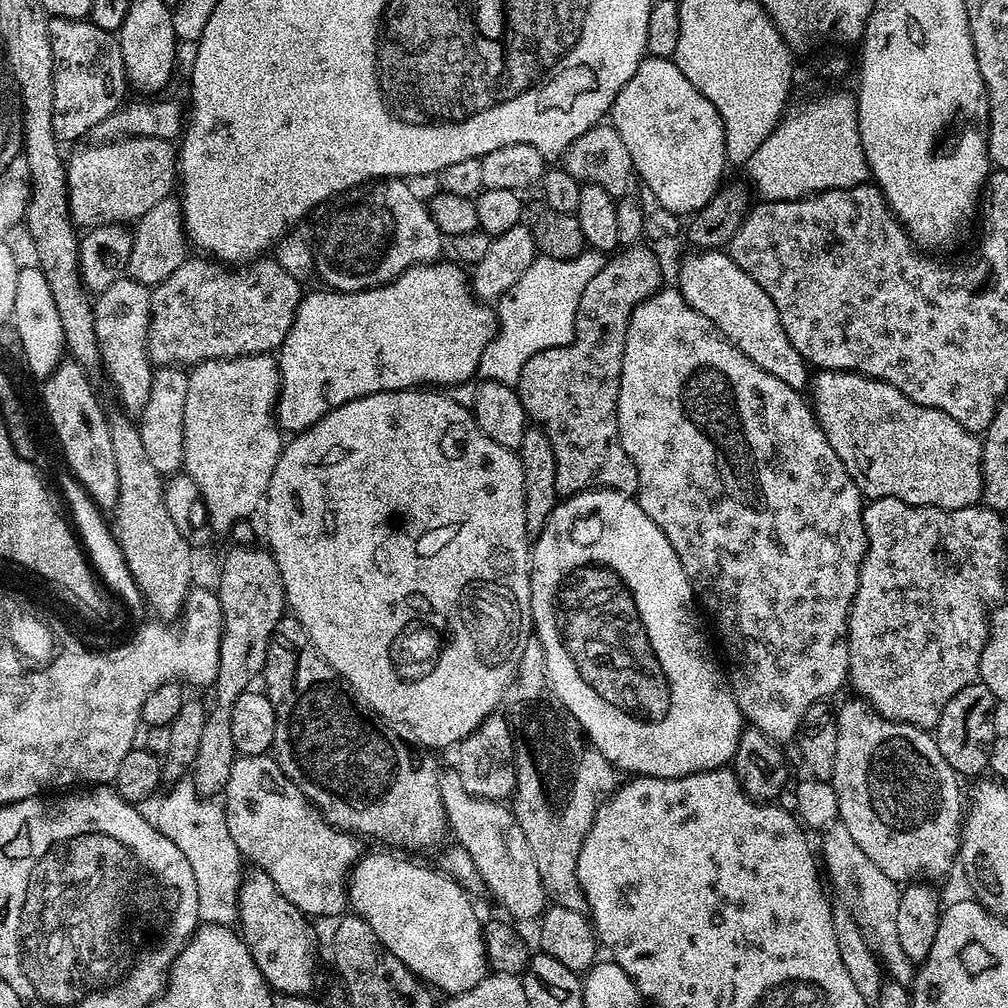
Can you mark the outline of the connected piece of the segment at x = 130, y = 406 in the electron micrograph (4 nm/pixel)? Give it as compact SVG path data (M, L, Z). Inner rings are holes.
M131 278L115 280L103 294L94 300L96 309L96 337L100 346L100 359L103 371L108 371L120 400L124 403L123 411L128 414L140 414L147 404L151 392L154 365L149 359L149 329L148 315L152 312L152 300L148 297L149 289Z

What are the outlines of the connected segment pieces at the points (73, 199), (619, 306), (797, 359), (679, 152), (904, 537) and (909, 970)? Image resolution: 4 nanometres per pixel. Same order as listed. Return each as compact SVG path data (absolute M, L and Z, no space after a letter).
M135 136L122 138L107 144L90 144L68 158L68 206L72 221L77 227L91 230L113 224L124 224L126 220L138 220L158 202L171 195L171 188L178 180L178 152L168 140L155 137Z
M628 246L617 251L604 265L594 278L590 278L590 283L586 285L586 290L582 290L582 298L578 302L576 311L576 337L569 344L563 344L550 350L542 350L522 366L518 391L520 401L524 407L524 415L535 427L546 434L550 446L554 450L556 459L556 491L561 497L577 496L580 492L589 490L607 490L609 492L620 492L623 496L635 497L638 493L638 470L634 462L626 454L626 450L620 441L620 431L618 430L618 394L620 393L620 375L622 374L622 358L624 357L624 343L628 333L628 323L632 317L632 311L641 304L643 300L649 300L655 292L660 291L662 281L660 281L660 260L648 248L643 246Z
M692 250L680 264L678 290L685 302L698 314L702 314L712 325L734 344L754 366L774 374L786 386L800 390L809 383L809 365L794 350L786 330L782 330L780 311L774 306L770 294L746 274L724 250Z
M648 56L641 60L638 70L634 70L630 82L626 82L626 86L622 86L622 90L616 95L616 101L612 103L610 124L613 128L616 128L618 134L621 135L622 142L626 144L626 148L630 152L630 158L633 160L635 168L635 175L639 178L641 176L644 179L645 186L652 191L653 198L657 200L655 203L659 207L675 214L682 214L682 212L695 214L712 201L712 196L715 194L717 188L721 187L722 181L725 179L723 176L726 157L724 155L724 127L722 126L722 118L718 114L718 110L714 110L711 102L693 86L690 78L686 78L686 74L682 74L682 70L676 65L675 59L662 56Z
M884 496L881 500L872 500L864 505L864 533L868 539L868 548L864 552L864 561L860 563L860 577L858 578L858 590L856 597L852 599L852 608L848 611L848 680L850 688L852 688L857 697L863 698L870 705L873 712L880 716L885 722L895 722L897 724L913 724L916 728L925 730L935 729L936 724L940 721L942 710L946 706L946 702L950 702L950 698L954 694L958 694L958 690L962 690L967 684L977 683L980 674L980 659L982 658L982 650L984 644L988 640L988 622L986 619L986 608L984 612L984 599L987 596L1000 596L1004 592L1004 572L1000 567L1004 564L1004 524L1001 513L993 512L992 509L983 506L973 506L970 508L919 508L917 504L907 504L898 498L890 498Z
M833 823L824 834L820 860L823 869L824 866L826 868L825 875L828 874L839 894L848 899L847 907L854 913L856 923L875 952L883 971L893 981L907 985L913 979L914 968L898 943L898 902L901 889L895 881L886 878L874 862L870 862L870 858L863 854L862 848L854 841L844 824Z

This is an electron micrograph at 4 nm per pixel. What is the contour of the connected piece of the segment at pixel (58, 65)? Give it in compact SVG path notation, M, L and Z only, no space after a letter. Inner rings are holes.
M58 16L49 19L48 33L54 58L54 134L57 141L71 136L76 142L82 136L87 137L92 128L121 107L126 87L122 50L113 33L102 30L88 18L67 20Z

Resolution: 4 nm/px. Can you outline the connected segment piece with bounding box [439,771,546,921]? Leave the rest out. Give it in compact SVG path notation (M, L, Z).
M456 771L443 772L439 789L445 812L451 818L455 841L471 856L485 889L490 890L513 921L535 921L546 907L546 895L513 813L503 803L472 796Z

